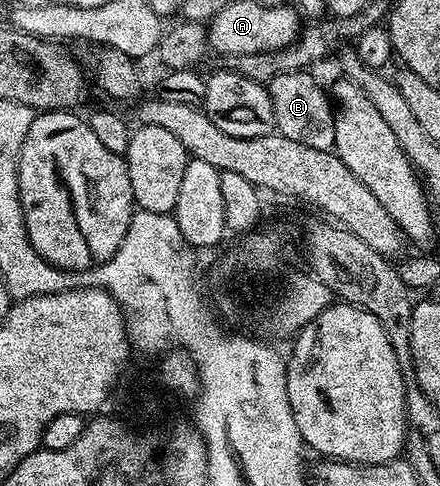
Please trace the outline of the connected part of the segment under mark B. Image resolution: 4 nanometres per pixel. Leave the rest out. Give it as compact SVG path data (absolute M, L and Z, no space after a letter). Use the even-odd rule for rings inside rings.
M309 70L283 72L283 76L275 76L267 84L273 124L276 133L287 136L287 140L295 140L298 144L307 144L307 148L333 150L335 144L335 116L330 95L317 83L317 78Z

